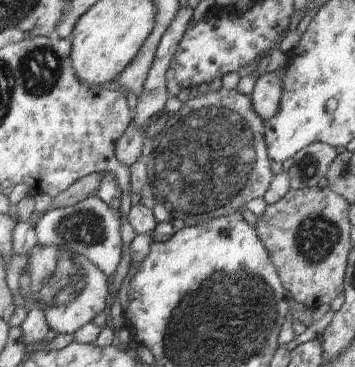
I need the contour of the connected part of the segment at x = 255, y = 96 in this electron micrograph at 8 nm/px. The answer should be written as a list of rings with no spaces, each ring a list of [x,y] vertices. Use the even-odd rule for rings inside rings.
[[[263,73],[258,77],[253,93],[249,95],[255,113],[266,122],[278,111],[282,96],[282,83],[277,75]]]

